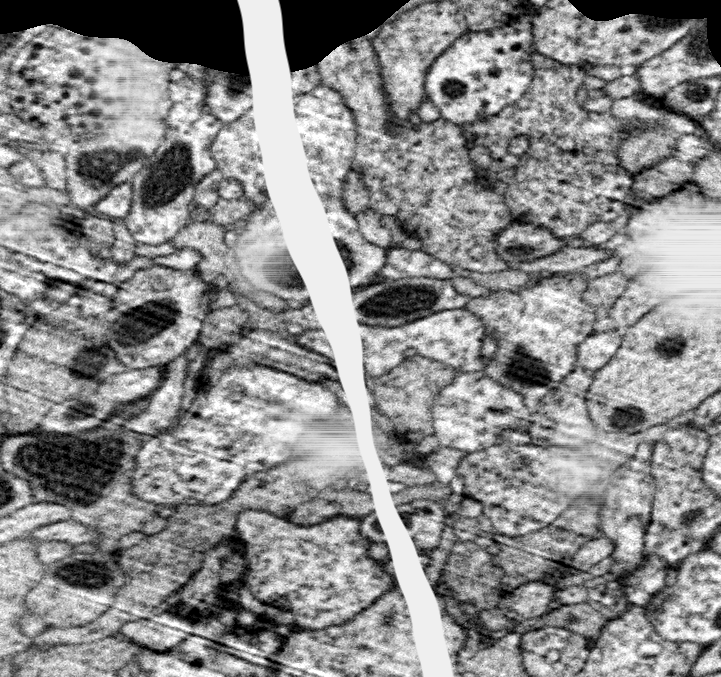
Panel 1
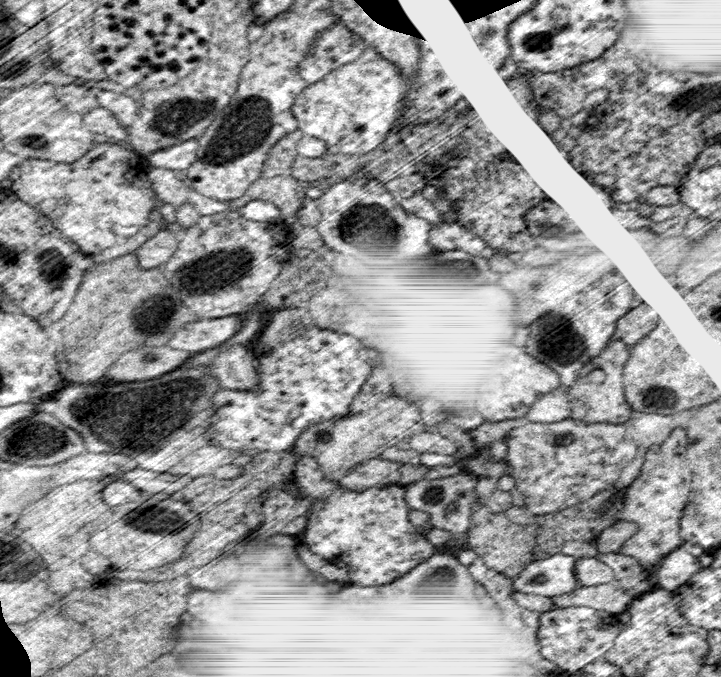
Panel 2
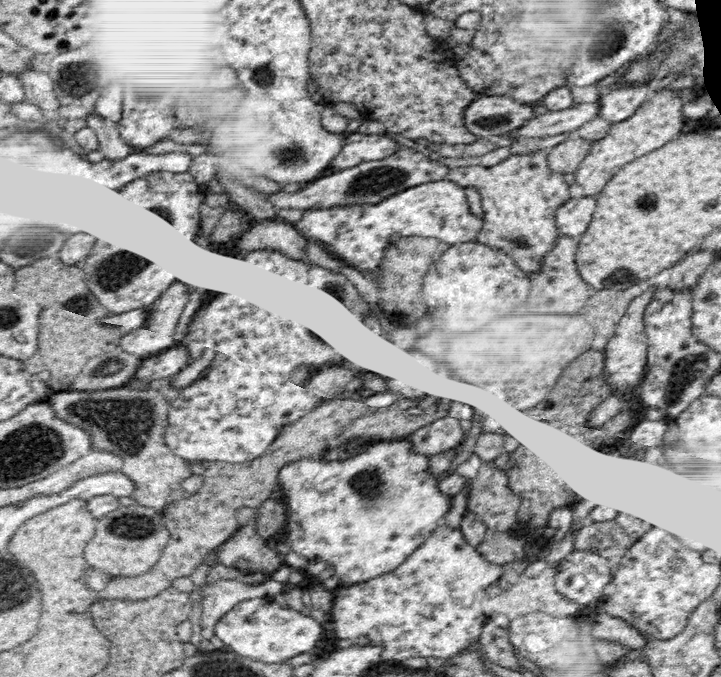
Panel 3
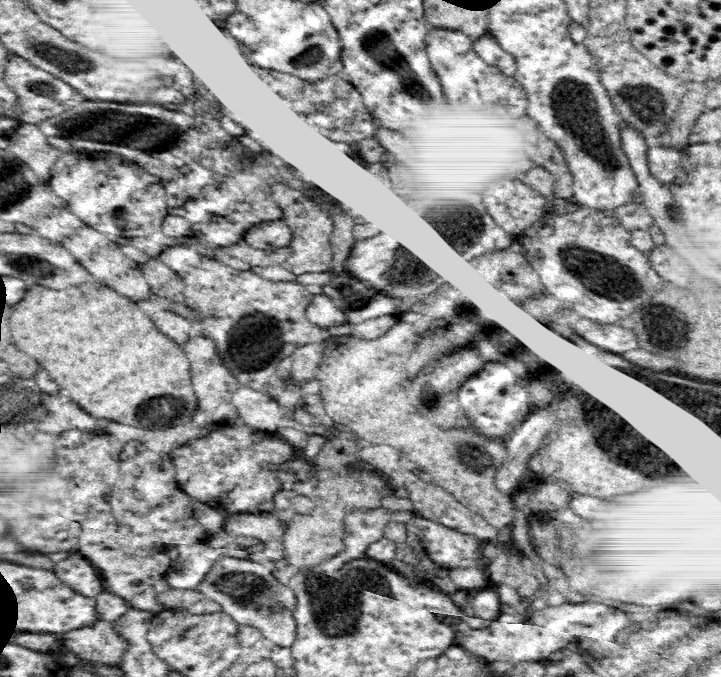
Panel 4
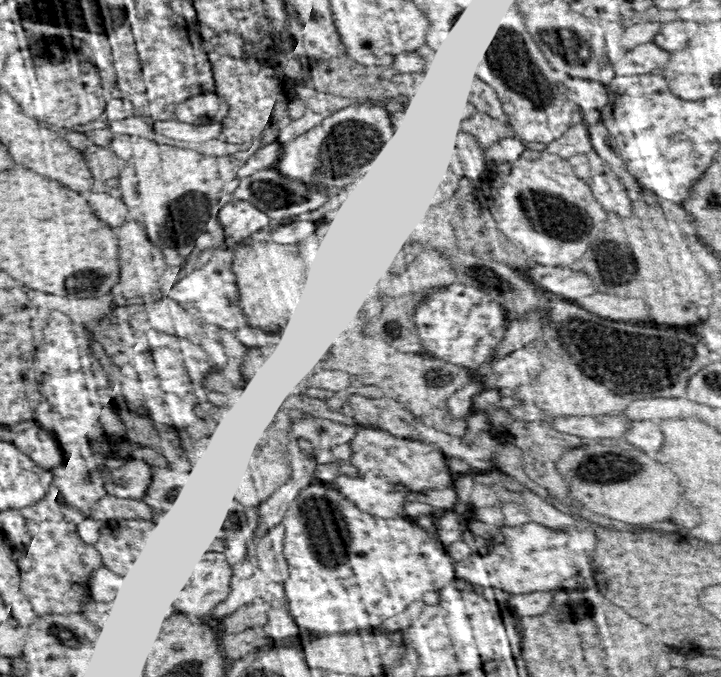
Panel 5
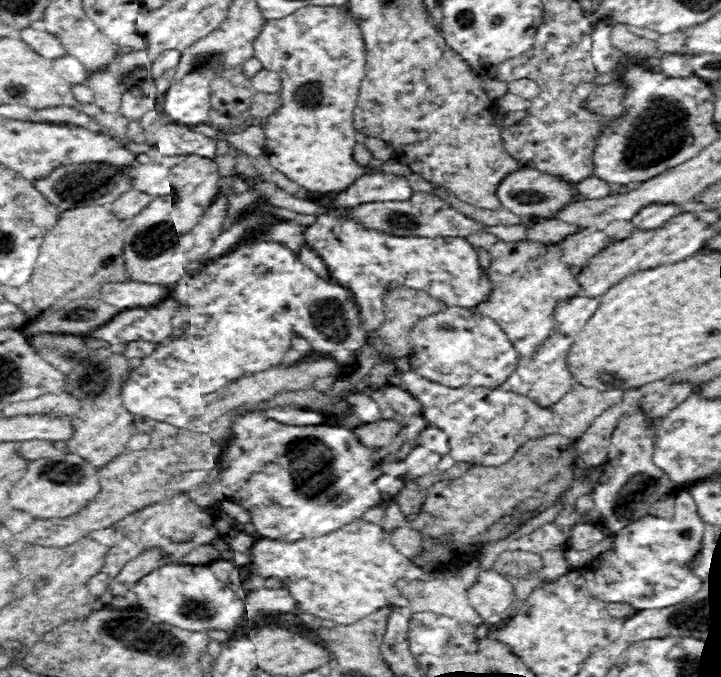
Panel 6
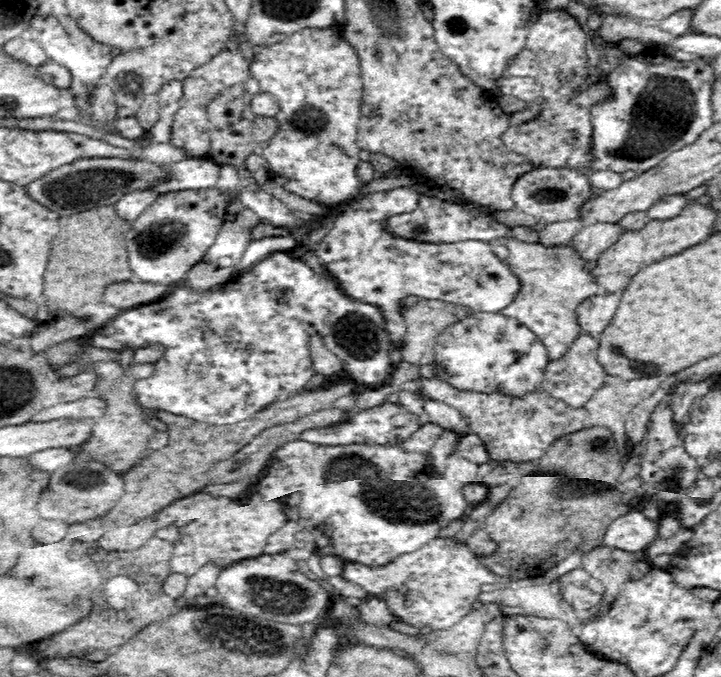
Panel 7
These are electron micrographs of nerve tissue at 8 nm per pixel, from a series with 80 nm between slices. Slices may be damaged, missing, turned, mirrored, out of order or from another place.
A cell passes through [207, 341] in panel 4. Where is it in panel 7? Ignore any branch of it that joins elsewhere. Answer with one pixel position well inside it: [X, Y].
[574, 377]

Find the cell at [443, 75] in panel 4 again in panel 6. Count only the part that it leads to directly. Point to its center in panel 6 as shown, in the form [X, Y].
[319, 52]

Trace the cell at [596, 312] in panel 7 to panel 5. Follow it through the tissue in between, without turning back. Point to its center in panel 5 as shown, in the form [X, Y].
[111, 210]

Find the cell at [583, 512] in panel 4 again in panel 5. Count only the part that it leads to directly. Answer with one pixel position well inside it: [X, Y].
[613, 427]

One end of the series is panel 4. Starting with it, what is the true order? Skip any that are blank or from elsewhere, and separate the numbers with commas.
4, 5, 2, 1, 3, 6, 7

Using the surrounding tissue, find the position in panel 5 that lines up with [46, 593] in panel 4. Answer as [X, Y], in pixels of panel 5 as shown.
[3, 468]

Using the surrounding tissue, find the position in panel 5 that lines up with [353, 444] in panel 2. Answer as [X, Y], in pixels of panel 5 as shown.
[408, 383]

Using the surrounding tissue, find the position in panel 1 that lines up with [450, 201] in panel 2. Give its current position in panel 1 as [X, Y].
[413, 228]

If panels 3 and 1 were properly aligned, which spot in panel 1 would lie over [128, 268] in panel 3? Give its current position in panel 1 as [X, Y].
[145, 324]

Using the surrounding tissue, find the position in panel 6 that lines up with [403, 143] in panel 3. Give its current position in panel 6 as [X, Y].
[428, 193]

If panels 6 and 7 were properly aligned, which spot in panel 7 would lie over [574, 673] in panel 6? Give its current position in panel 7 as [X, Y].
[669, 663]

